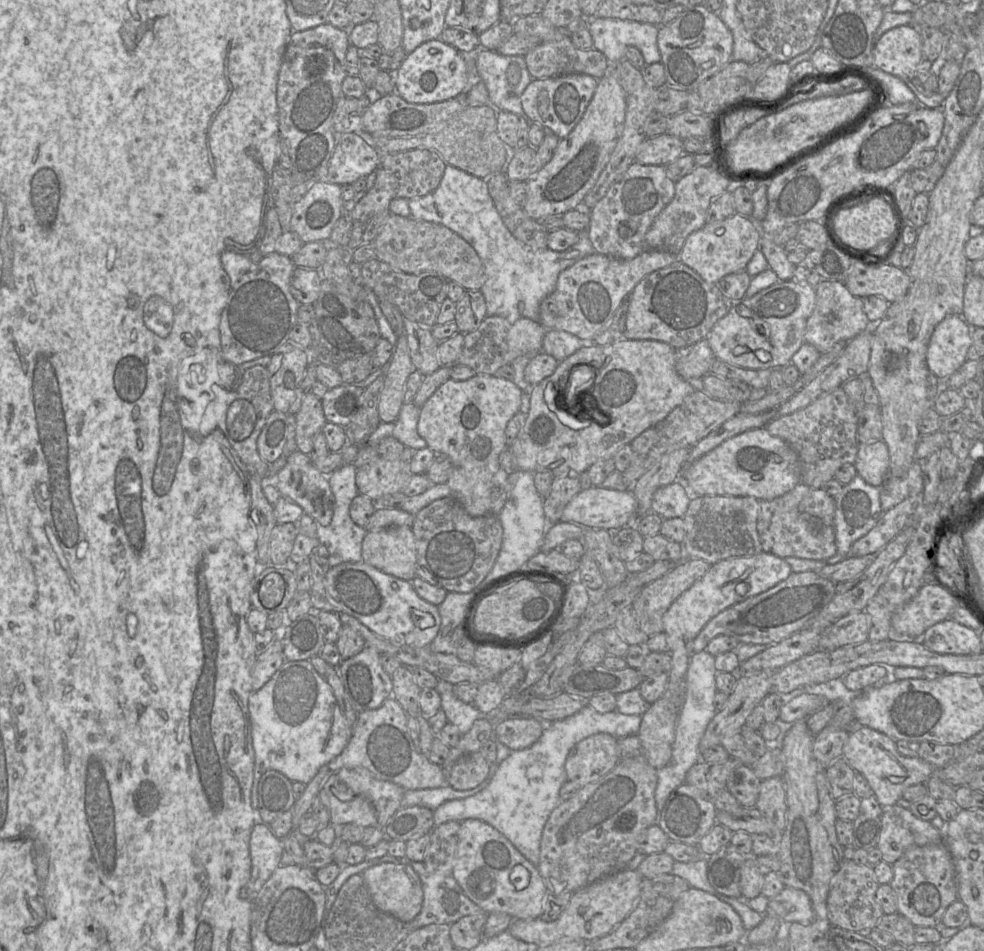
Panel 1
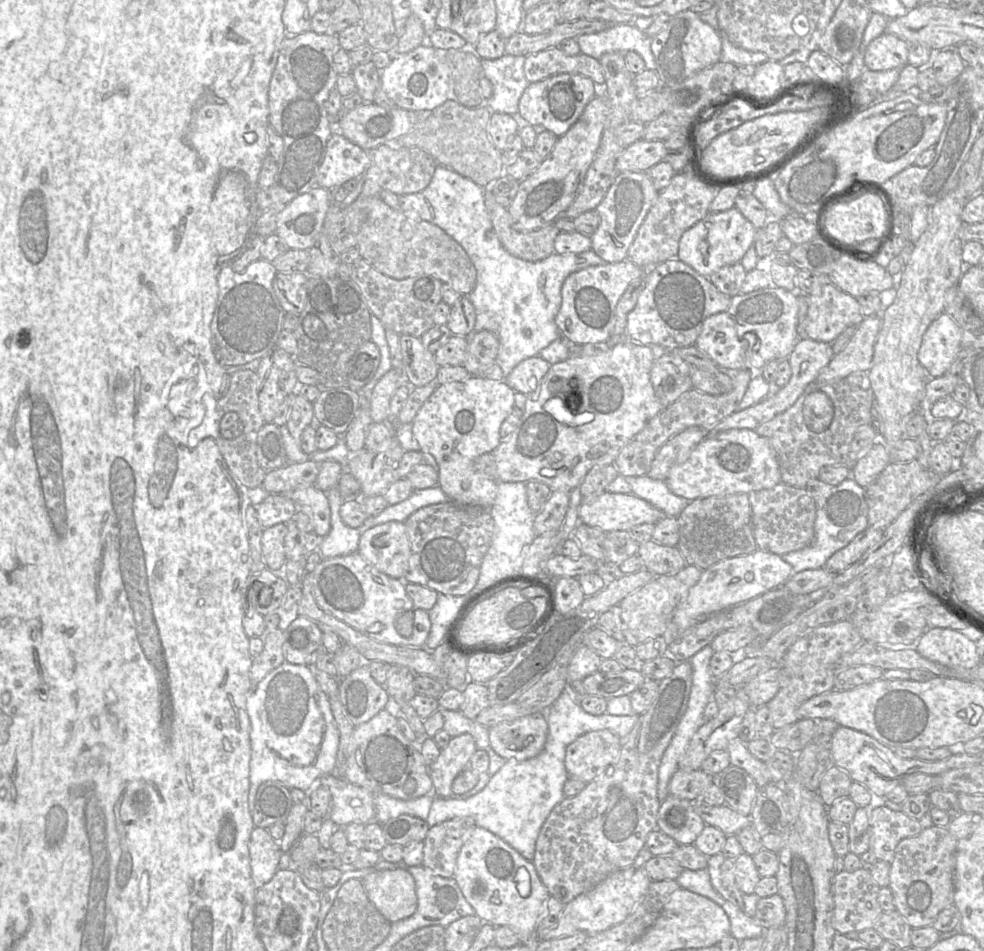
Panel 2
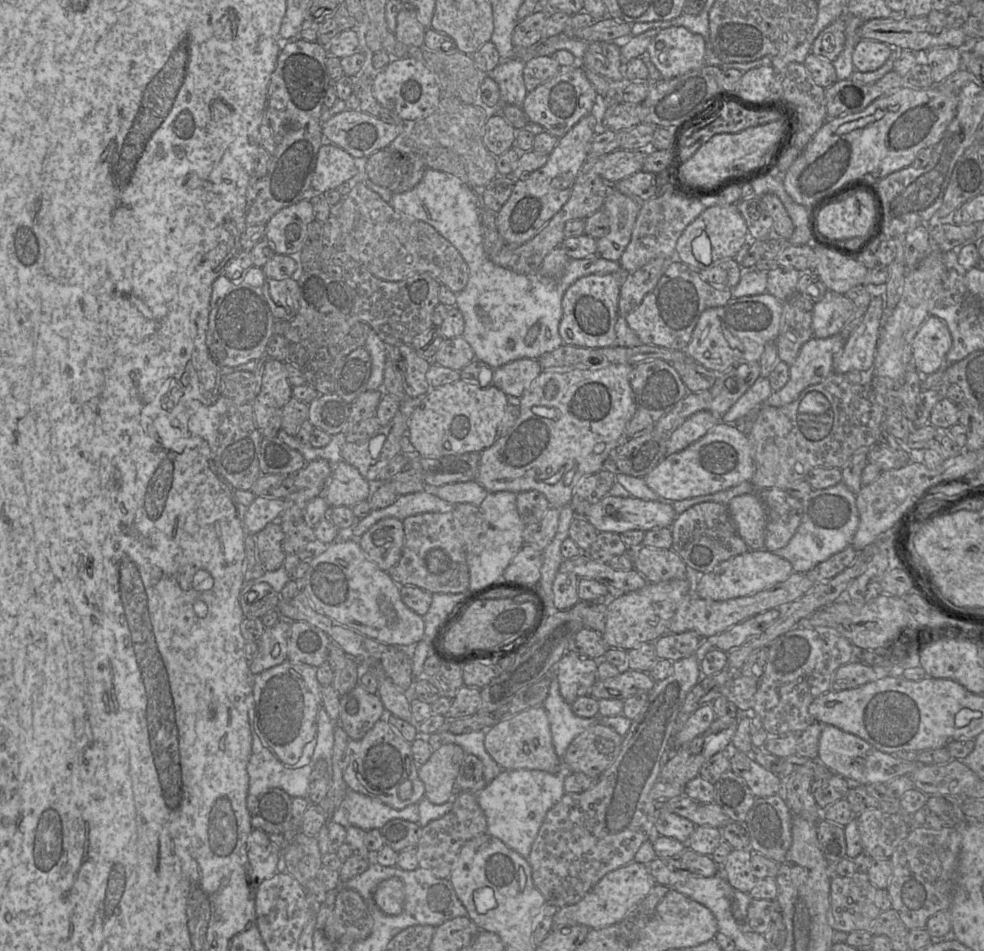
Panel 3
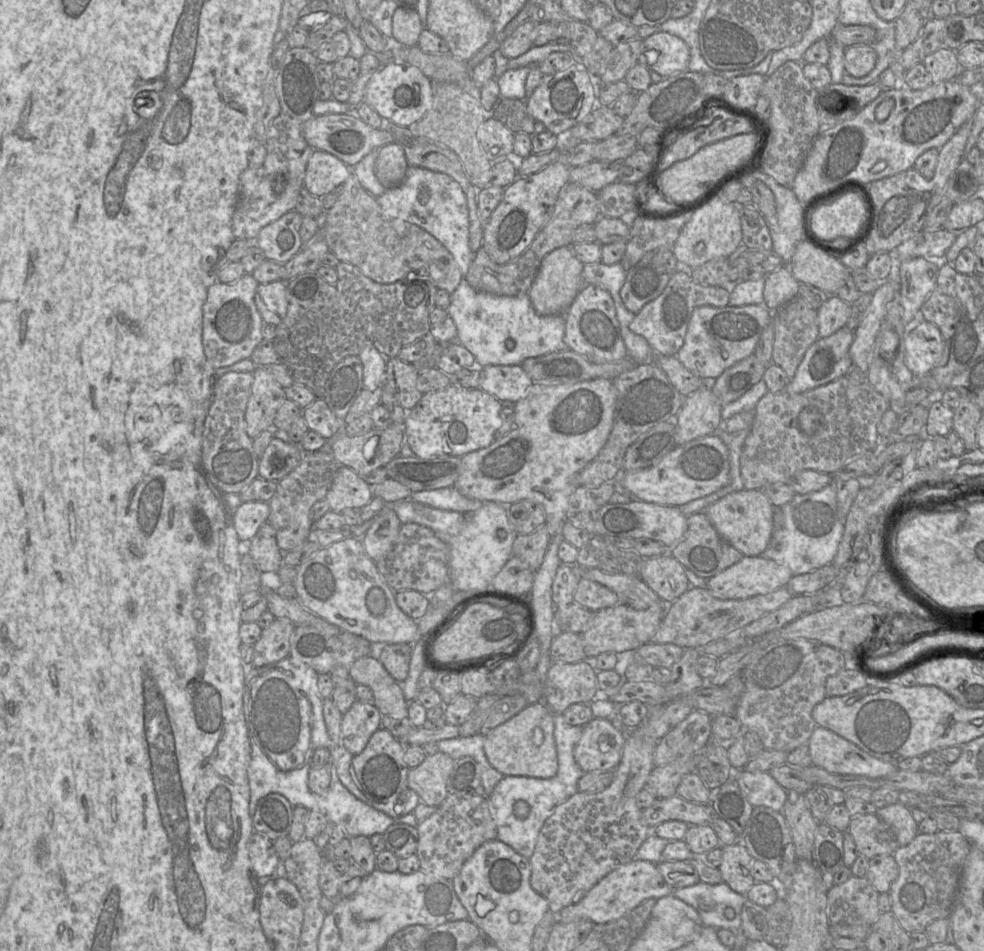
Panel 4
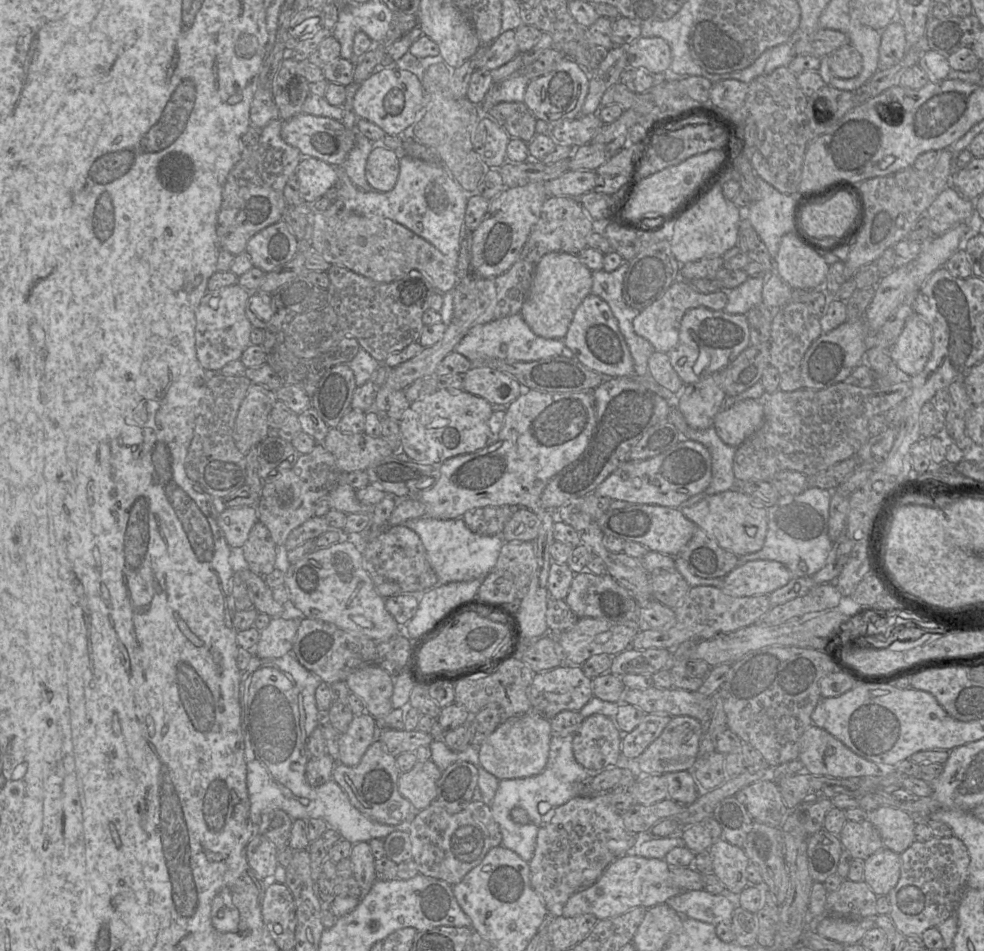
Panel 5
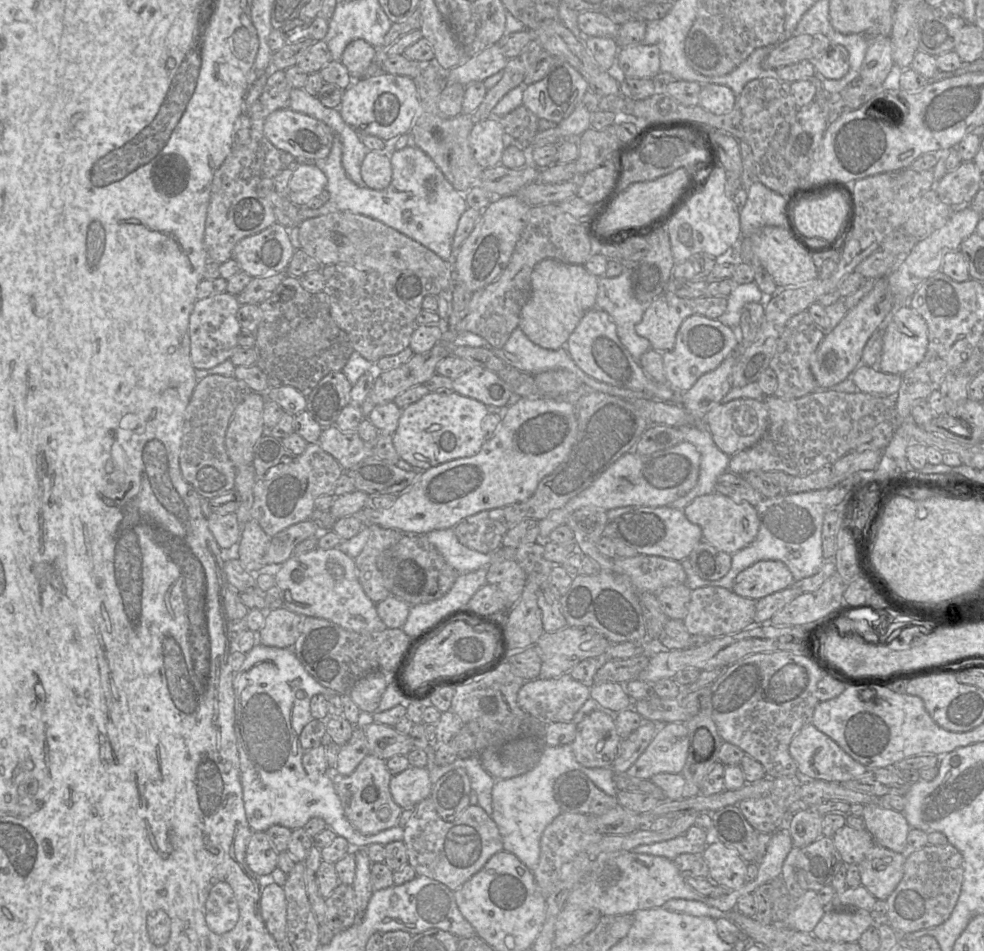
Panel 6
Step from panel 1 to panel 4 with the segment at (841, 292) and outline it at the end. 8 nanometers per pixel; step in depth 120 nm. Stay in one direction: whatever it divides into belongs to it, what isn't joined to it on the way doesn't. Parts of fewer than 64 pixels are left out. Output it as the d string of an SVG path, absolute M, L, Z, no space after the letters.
M835 294L829 295L817 313L818 335L819 338L825 338L846 326L851 314L851 305Z

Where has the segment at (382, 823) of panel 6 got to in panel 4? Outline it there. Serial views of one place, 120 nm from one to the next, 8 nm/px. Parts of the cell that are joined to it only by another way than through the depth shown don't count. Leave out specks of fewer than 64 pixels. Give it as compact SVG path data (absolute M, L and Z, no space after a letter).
M380 727L360 754L353 755L341 750L334 766L335 776L356 798L369 806L392 818L407 815L414 811L421 800L408 785L410 768L404 761L405 750L400 740Z

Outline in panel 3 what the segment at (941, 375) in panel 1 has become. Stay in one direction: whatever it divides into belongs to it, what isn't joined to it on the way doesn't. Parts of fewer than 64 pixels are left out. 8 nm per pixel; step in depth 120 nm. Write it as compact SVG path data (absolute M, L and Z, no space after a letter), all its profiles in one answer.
M929 315L912 341L912 357L922 376L936 373L946 364L952 346L952 336L945 320Z

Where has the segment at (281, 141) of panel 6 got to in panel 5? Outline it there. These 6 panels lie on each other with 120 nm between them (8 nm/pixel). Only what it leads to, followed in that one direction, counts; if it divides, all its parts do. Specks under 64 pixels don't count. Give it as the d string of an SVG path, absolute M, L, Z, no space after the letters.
M300 113L282 124L281 137L289 145L297 148L302 157L311 156L330 165L341 165L355 144L355 133L347 129L341 121Z

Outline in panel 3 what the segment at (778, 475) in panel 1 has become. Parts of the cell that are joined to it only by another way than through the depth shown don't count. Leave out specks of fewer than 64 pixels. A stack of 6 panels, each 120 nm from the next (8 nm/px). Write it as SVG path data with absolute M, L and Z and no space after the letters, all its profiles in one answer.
M720 422L684 450L667 455L644 480L659 496L674 502L713 494L750 482L753 473L753 447L748 436L736 425Z

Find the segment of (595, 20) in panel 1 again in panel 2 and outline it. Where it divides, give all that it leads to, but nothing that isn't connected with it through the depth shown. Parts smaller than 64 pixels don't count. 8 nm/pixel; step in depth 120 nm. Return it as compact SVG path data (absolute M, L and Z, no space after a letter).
M633 23L611 24L606 30L581 35L576 40L582 54L597 60L606 53L634 51L643 58L646 69L657 69L651 51L652 38L639 30Z

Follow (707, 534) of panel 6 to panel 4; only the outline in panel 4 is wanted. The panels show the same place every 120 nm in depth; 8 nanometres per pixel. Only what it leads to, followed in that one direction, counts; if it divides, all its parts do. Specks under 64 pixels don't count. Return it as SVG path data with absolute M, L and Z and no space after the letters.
M761 489L732 492L711 504L704 513L722 539L743 556L759 556L770 544L774 531L774 506Z

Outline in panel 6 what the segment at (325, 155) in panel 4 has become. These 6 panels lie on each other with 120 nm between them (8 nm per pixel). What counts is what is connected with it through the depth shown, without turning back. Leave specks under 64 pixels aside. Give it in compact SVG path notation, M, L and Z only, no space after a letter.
M295 161L293 175L289 181L288 199L296 206L306 206L318 197L327 185L327 177L314 162Z

